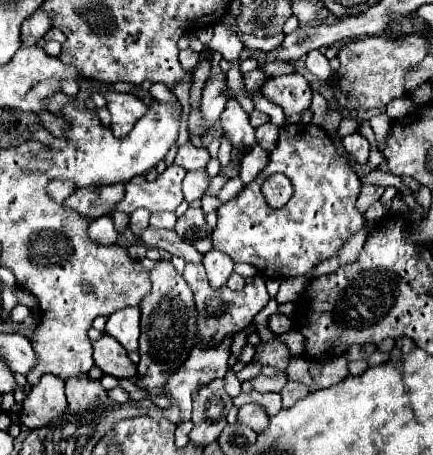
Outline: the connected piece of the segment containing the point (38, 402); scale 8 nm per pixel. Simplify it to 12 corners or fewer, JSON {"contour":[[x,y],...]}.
{"contour":[[44,375],[28,389],[18,417],[48,425],[66,409],[64,381]]}

